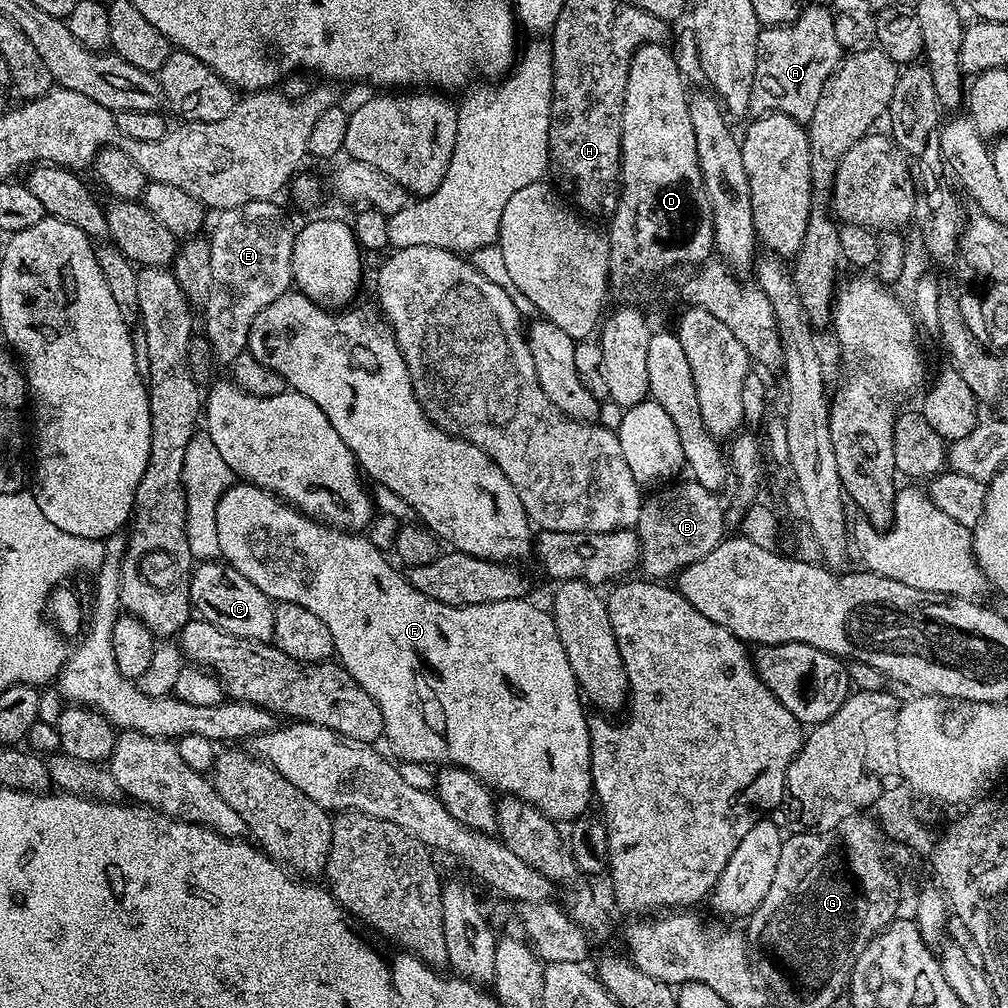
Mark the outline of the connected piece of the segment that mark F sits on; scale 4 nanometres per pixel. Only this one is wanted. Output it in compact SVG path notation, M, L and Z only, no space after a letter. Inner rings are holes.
M251 482L233 483L221 494L216 507L216 525L220 556L231 568L236 568L238 574L250 578L250 582L254 582L254 586L258 586L258 590L262 590L262 594L266 594L273 602L306 606L310 614L318 614L318 618L326 622L330 638L334 638L335 655L339 663L352 675L354 682L358 682L358 686L362 686L362 690L366 690L366 694L374 698L374 702L382 710L384 736L396 747L397 757L400 760L413 760L429 766L465 768L493 789L501 788L499 790L501 793L529 800L535 808L552 818L576 816L579 812L587 810L588 799L591 801L594 796L588 719L586 711L584 712L583 706L580 705L582 699L580 685L570 670L570 662L566 658L566 650L562 650L558 630L545 609L543 612L542 609L535 608L528 598L522 600L493 598L486 604L467 604L461 608L438 602L425 592L421 592L409 577L407 580L403 576L405 573L391 559L388 561L384 557L387 555L381 548L374 546L367 535L357 534L355 531L345 530L319 518L313 518L281 499L276 493Z

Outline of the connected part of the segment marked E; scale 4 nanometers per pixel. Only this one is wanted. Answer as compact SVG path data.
M272 200L248 202L240 207L223 209L217 216L219 218L209 239L211 286L204 301L204 335L213 349L215 361L228 366L247 349L249 332L259 313L291 289L294 282L292 258L295 233L285 212Z

